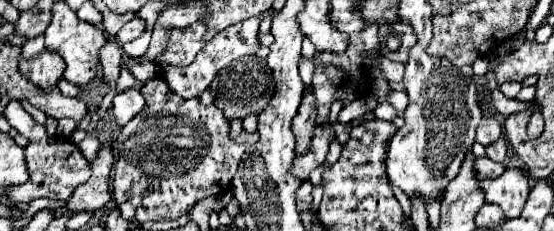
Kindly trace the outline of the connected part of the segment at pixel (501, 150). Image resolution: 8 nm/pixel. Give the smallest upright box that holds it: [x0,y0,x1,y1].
[487,137,507,163]

